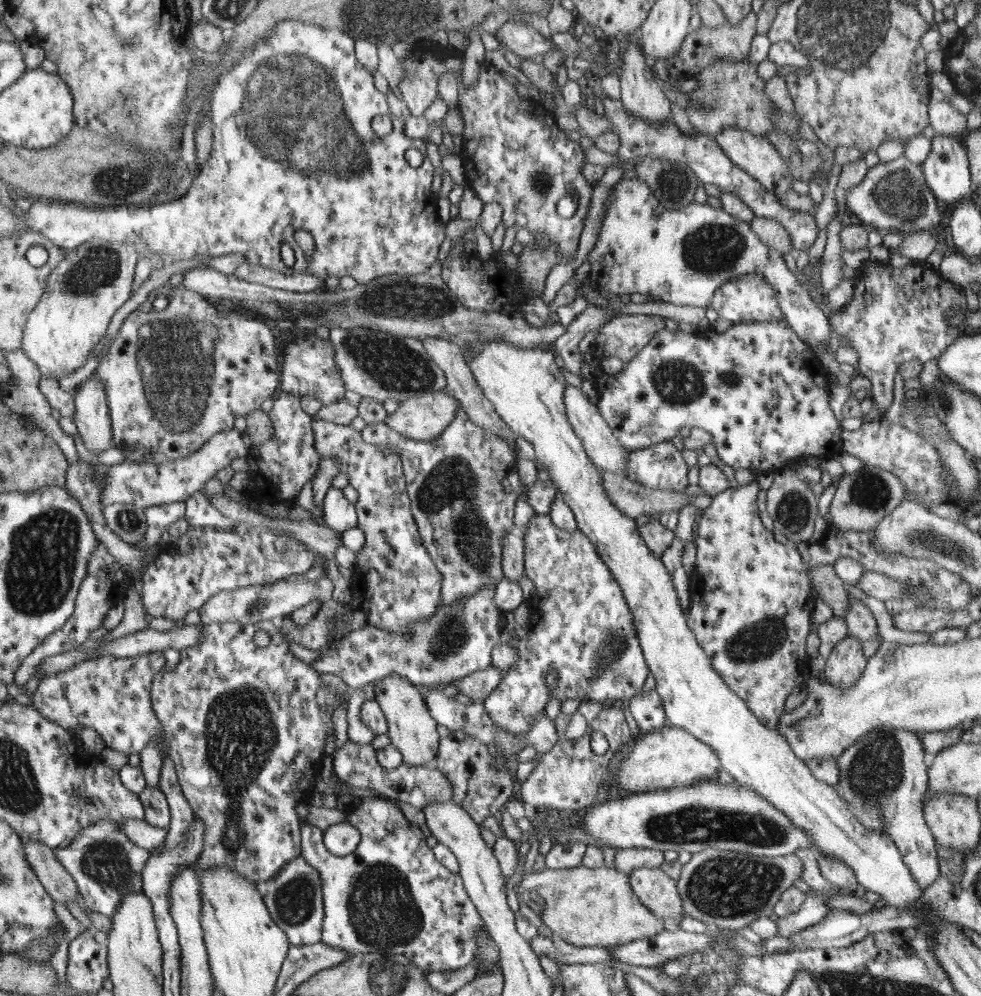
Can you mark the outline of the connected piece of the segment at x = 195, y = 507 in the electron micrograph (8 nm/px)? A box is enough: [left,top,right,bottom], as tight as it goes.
[184,491,236,531]

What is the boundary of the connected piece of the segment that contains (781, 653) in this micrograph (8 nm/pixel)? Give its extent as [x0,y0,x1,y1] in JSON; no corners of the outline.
[689,479,814,730]

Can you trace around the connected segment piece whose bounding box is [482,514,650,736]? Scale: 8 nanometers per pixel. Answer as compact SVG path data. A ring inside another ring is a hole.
M534 514L522 537L525 575L536 587L538 606L535 610L540 618L532 626L534 630L530 630L524 638L514 637L510 640L510 648L514 648L520 657L496 690L482 701L494 724L514 736L524 736L526 732L530 732L536 718L544 714L550 698L556 698L561 703L567 700L596 703L606 699L632 699L642 692L650 672L628 602L588 536L578 528L574 532L558 528L548 514ZM547 672L556 674L556 683L552 689L546 686Z

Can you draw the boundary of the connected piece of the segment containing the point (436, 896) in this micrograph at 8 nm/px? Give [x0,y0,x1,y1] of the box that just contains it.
[302,792,485,972]

